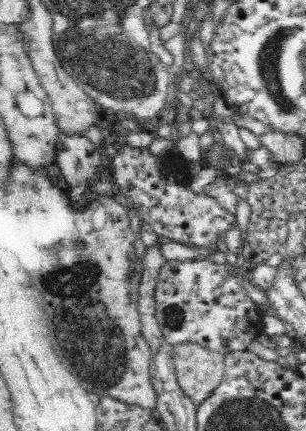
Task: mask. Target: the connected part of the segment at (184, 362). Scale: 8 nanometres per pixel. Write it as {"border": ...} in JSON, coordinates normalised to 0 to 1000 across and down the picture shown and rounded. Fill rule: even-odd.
{"border":[[[650,798],[569,803],[562,831],[588,903],[641,937],[693,914],[748,870],[732,849],[732,821]]]}

